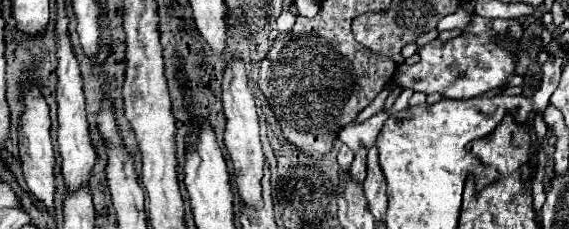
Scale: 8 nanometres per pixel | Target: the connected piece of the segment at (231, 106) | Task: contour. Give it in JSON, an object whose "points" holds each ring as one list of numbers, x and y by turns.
{"points":[[232,57,226,63,224,79,222,79,222,111,226,115,224,145,234,163,234,177,236,177,240,197,246,205,258,209,258,207,262,207,260,179,262,179,266,157,264,157,260,137,258,137,258,115,256,115,256,107,254,107,254,97,248,87,248,75,246,75,244,61,240,57]]}

